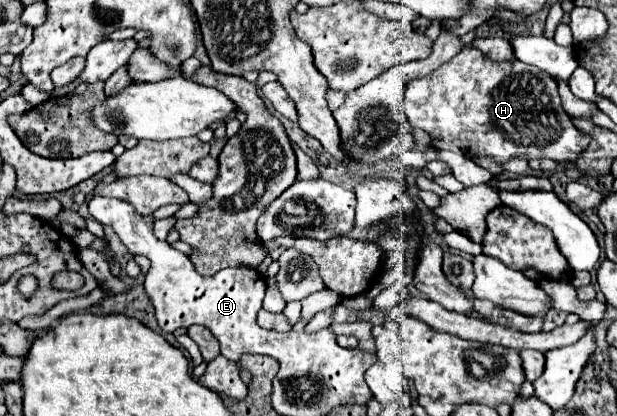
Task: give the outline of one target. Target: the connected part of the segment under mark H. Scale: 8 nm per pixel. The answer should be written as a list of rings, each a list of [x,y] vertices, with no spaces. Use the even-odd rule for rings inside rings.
[[[464,45],[462,51],[446,61],[446,65],[440,65],[438,71],[410,81],[410,85],[406,85],[406,99],[402,107],[410,125],[424,129],[436,149],[466,149],[468,157],[488,155],[496,163],[534,157],[552,159],[558,163],[574,161],[574,157],[578,157],[578,153],[582,153],[582,149],[586,149],[586,145],[590,143],[590,137],[586,137],[586,133],[580,133],[580,129],[576,129],[572,119],[562,109],[558,85],[552,77],[522,61],[490,61],[472,45]]]

